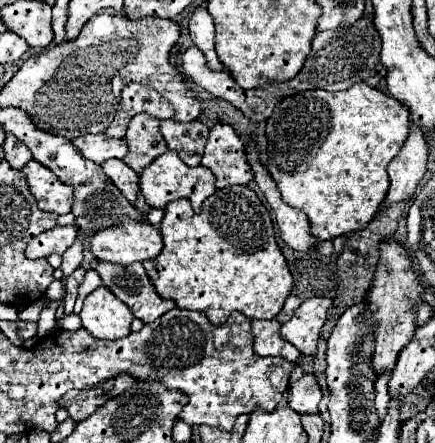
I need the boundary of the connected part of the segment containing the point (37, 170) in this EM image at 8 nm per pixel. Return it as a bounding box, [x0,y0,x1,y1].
[22,159,74,215]

